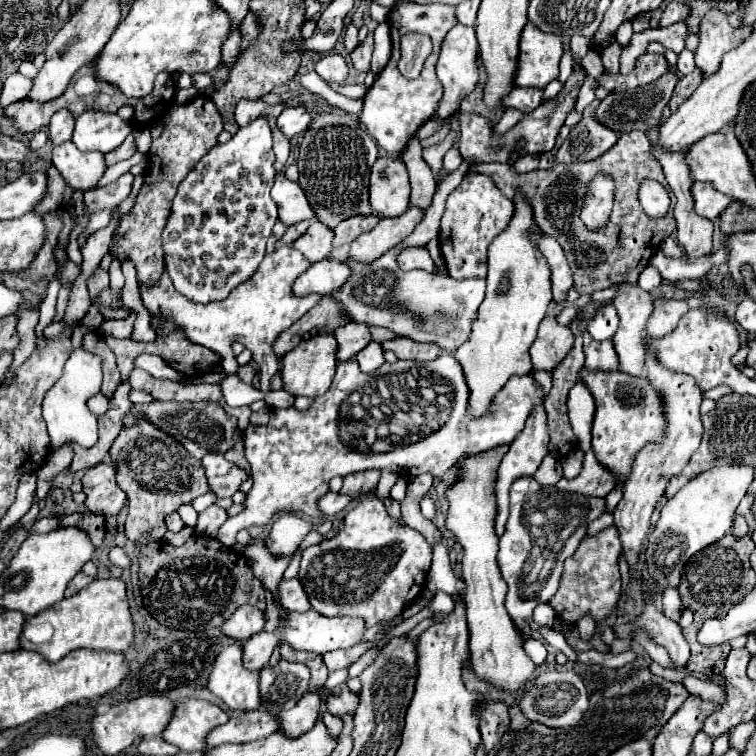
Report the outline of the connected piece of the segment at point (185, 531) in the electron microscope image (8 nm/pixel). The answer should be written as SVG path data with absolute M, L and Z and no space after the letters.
M184 526L182 530L176 534L168 530L163 539L173 546L181 546L192 534L194 534L194 529Z

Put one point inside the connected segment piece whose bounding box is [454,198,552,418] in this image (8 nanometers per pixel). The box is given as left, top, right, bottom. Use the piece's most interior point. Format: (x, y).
(518, 294)

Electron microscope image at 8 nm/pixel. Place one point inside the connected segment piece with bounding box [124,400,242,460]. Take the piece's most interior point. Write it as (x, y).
(202, 427)

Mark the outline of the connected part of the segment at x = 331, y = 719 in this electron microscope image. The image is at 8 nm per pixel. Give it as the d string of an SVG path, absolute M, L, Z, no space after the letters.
M325 712L322 720L332 736L339 736L343 728L343 721L340 718Z

